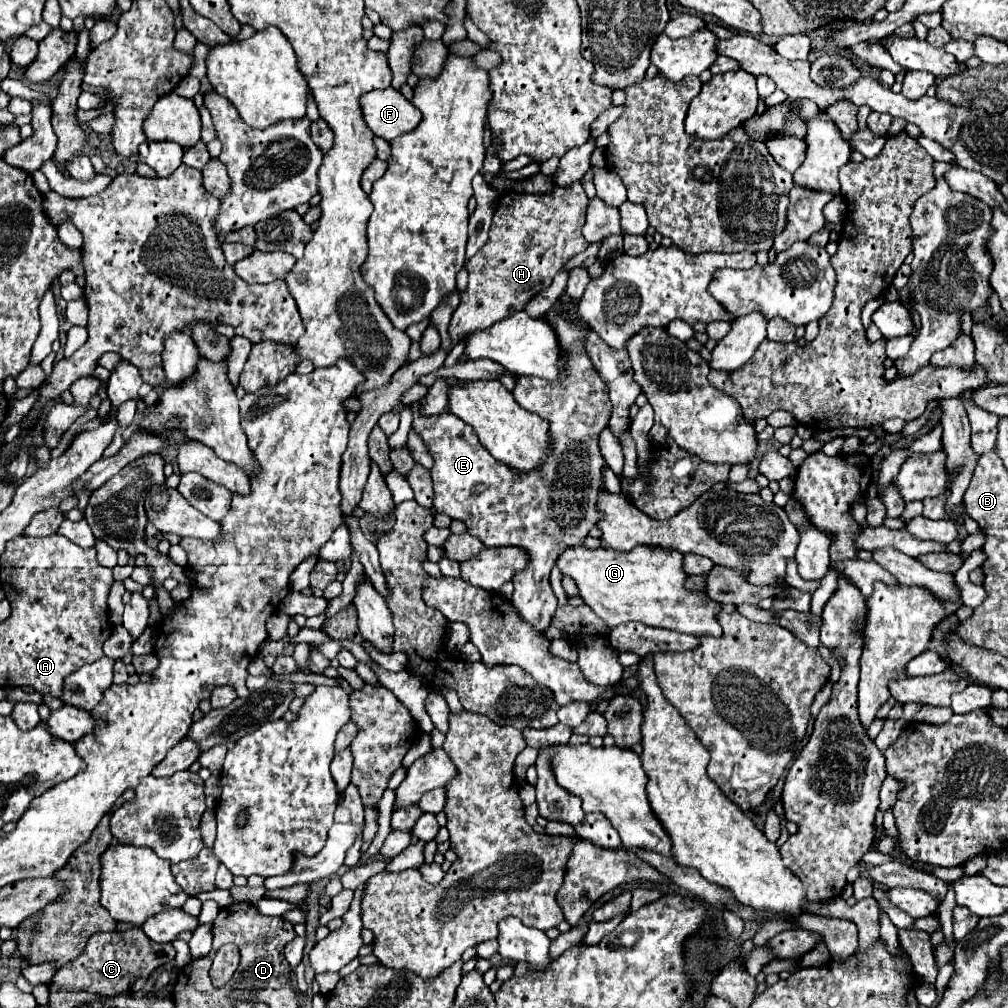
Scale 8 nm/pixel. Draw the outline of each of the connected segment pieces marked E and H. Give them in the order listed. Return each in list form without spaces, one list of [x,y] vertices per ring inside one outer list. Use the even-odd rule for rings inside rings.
[[[556,306],[546,314],[546,320],[552,320],[556,332],[560,332],[564,354],[578,354],[564,356],[564,368],[568,368],[572,380],[560,384],[560,380],[546,382],[534,376],[518,376],[512,392],[514,396],[522,396],[522,408],[538,412],[550,422],[552,460],[544,464],[546,474],[528,472],[528,476],[520,476],[520,472],[504,468],[504,464],[492,460],[492,456],[484,452],[484,446],[476,440],[474,428],[454,414],[444,412],[426,416],[422,414],[420,402],[410,406],[398,404],[392,410],[394,414],[404,408],[412,410],[412,430],[418,432],[434,458],[434,510],[462,520],[468,526],[468,534],[480,538],[486,546],[522,546],[534,558],[514,580],[512,606],[520,620],[532,626],[538,634],[544,634],[550,628],[558,608],[558,600],[548,580],[554,566],[552,558],[568,546],[580,546],[596,520],[600,520],[600,512],[596,512],[596,492],[604,488],[600,474],[604,458],[598,450],[598,434],[608,426],[612,412],[608,388],[584,352],[584,336],[580,336],[576,328],[568,328],[568,324],[556,320],[552,312],[556,312]],[[554,494],[558,494],[558,500]]]
[[[574,182],[572,190],[556,186],[552,194],[544,196],[510,190],[498,198],[490,238],[466,262],[470,280],[448,328],[452,346],[470,332],[486,330],[498,320],[520,312],[538,292],[552,284],[552,278],[572,256],[588,248],[582,236],[588,202],[580,182]]]

